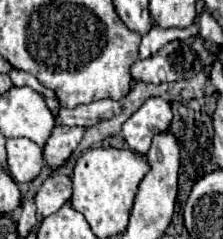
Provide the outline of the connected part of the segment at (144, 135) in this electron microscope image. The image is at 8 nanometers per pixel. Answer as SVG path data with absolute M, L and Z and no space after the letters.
M152 97L122 125L122 135L132 151L146 155L152 145L152 139L158 133L168 131L170 123L172 123L170 103L160 97Z

